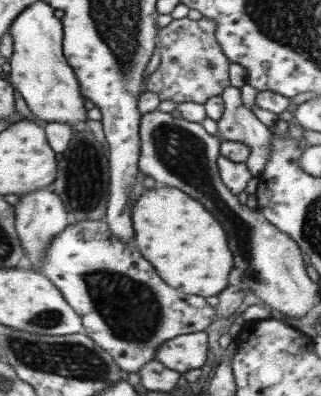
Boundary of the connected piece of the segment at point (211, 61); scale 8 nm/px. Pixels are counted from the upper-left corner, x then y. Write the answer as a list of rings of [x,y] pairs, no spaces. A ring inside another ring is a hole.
[[[205,16],[198,20],[188,17],[173,19],[166,27],[160,28],[158,35],[161,42],[159,44],[161,63],[156,71],[148,76],[145,90],[156,92],[161,101],[173,100],[178,103],[205,104],[212,96],[219,96],[230,86],[229,70],[232,62],[223,54],[223,49],[216,40],[216,30],[217,24]]]

